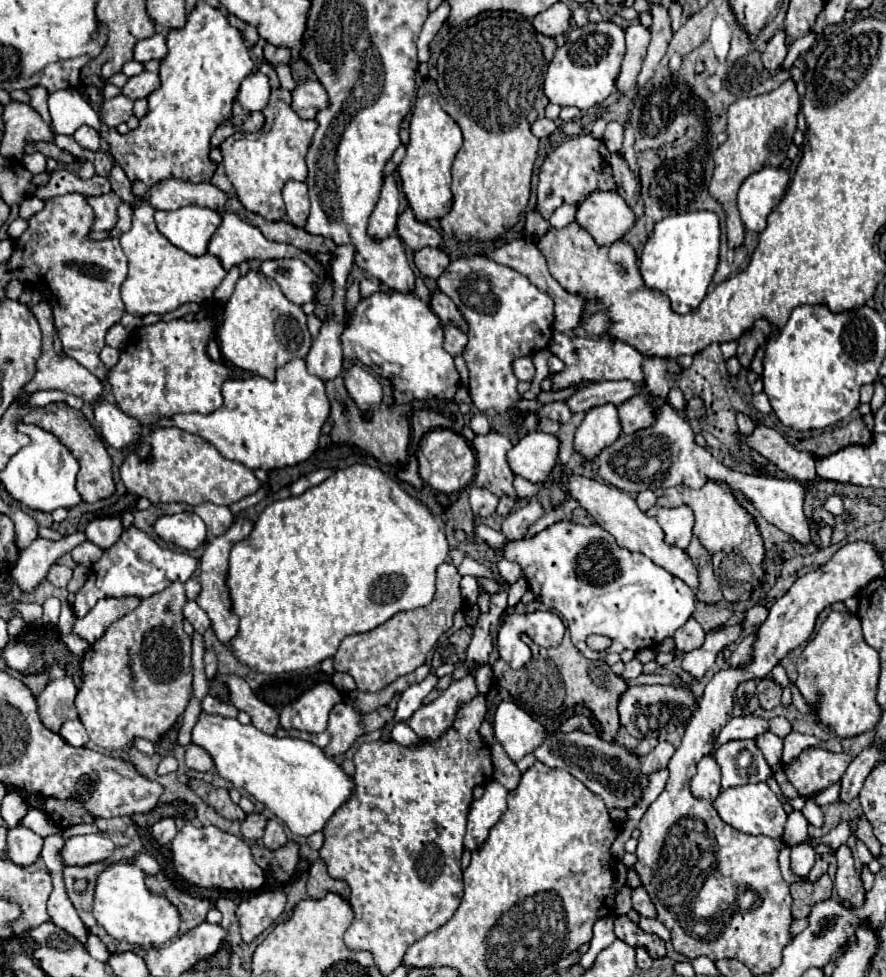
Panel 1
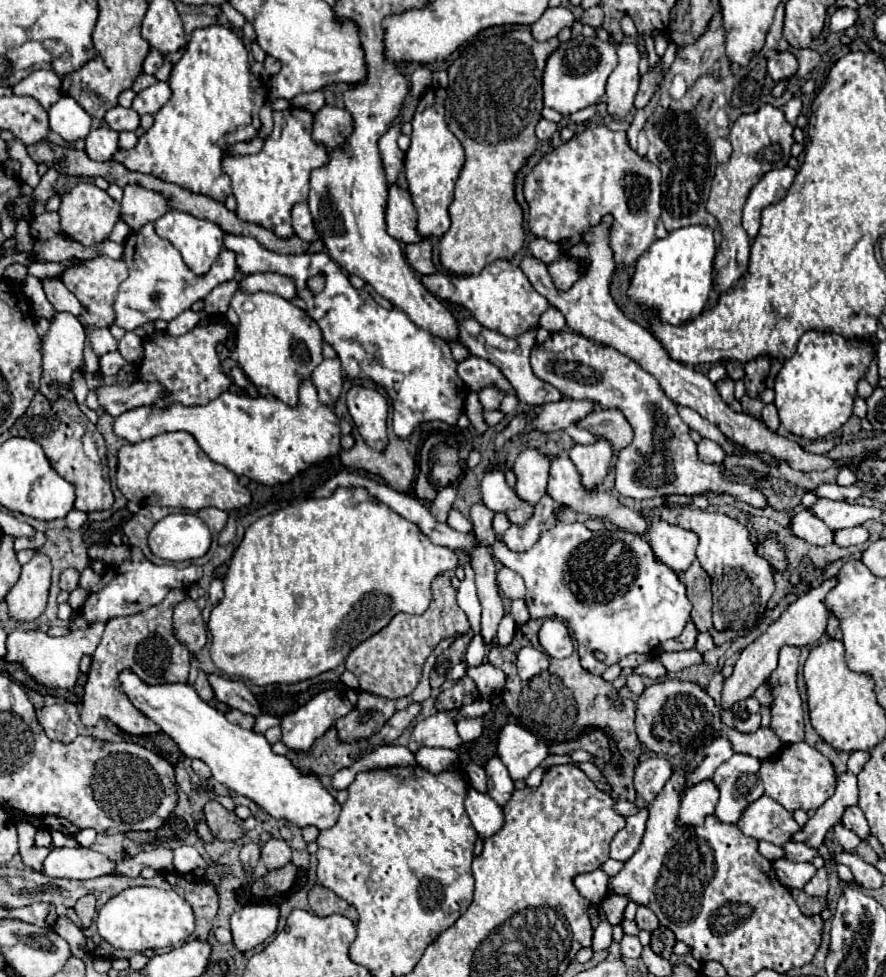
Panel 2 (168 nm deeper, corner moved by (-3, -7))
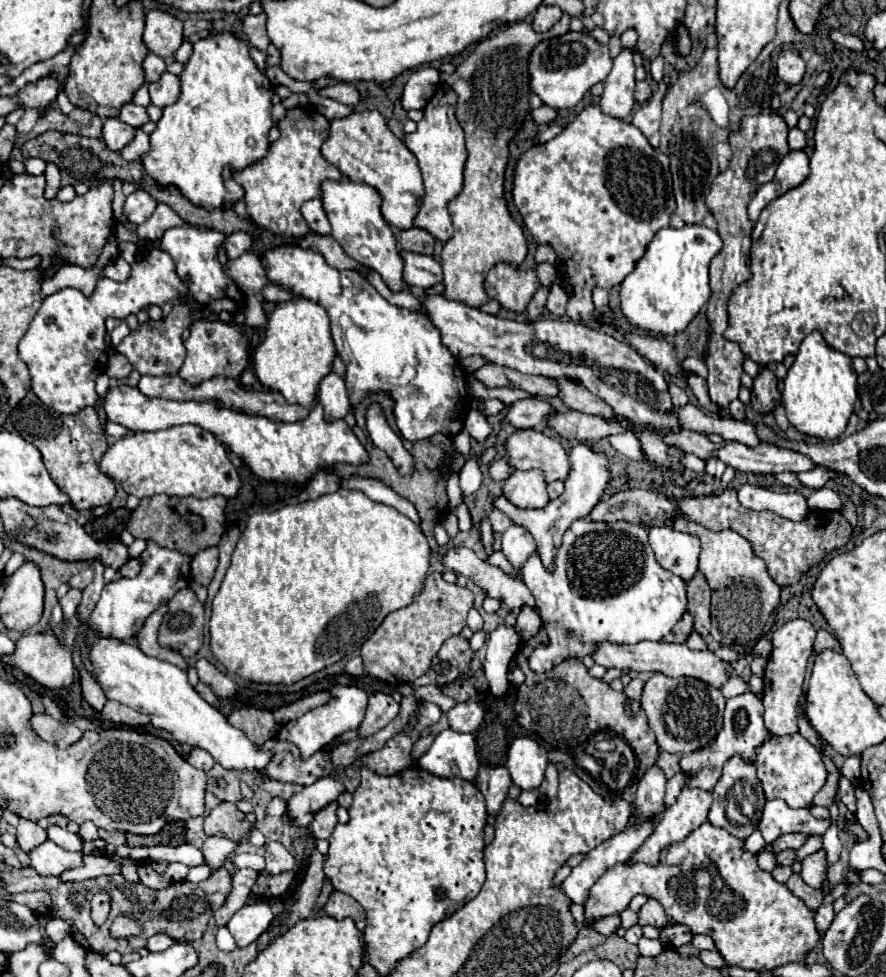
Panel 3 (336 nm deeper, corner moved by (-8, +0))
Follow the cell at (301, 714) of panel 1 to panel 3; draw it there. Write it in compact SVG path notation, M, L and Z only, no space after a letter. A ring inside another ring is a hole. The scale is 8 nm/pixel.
M334 686L330 692L332 692L332 700L328 704L306 712L302 718L294 722L286 722L278 732L280 740L288 740L298 746L300 756L304 760L308 760L314 752L322 750L328 742L332 742L332 738L344 734L346 730L356 730L364 720L366 706L368 706L368 694L364 690L356 686Z

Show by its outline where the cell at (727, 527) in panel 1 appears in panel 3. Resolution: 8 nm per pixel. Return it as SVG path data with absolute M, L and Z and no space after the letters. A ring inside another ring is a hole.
M676 518L674 530L698 536L702 544L700 572L712 590L712 638L722 646L756 642L764 634L770 614L780 604L780 586L768 576L764 560L754 556L750 542L732 530L712 532L688 518Z

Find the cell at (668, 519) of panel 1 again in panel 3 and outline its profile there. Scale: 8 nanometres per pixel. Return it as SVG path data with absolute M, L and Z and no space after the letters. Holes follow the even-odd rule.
M654 526L648 534L656 562L662 568L674 572L686 582L698 572L700 540L696 536L676 532L670 526Z

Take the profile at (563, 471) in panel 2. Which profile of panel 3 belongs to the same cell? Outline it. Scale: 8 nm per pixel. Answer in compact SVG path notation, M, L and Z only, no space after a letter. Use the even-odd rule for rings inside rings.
M524 428L510 434L504 442L504 456L512 470L540 470L546 482L564 480L570 470L562 444L538 428Z

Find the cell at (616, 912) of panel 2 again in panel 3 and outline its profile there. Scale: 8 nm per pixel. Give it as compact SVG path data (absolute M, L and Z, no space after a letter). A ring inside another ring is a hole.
M606 916L606 918L596 920L596 922L592 924L592 928L594 928L598 934L604 934L604 936L610 936L618 926L620 926L620 916Z

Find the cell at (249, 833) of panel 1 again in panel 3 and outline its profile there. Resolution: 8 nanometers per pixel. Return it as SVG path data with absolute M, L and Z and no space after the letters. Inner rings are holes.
M248 868L246 870L238 870L232 876L232 892L226 898L226 904L214 912L214 918L216 918L216 926L218 928L220 926L226 926L228 920L230 920L230 916L248 902L256 878L258 878L258 872L256 870L248 870Z

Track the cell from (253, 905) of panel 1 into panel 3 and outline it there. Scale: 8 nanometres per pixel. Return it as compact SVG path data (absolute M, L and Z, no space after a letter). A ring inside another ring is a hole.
M256 902L242 906L228 922L228 930L236 940L236 946L252 944L274 920L274 912L268 902Z

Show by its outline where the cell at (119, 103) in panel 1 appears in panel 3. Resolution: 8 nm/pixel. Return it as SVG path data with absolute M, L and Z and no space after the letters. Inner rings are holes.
M130 102L130 104L126 104L126 106L122 108L120 120L126 122L126 124L130 124L130 126L134 126L134 128L140 128L140 126L146 124L150 118L148 118L148 114L146 114L146 108Z

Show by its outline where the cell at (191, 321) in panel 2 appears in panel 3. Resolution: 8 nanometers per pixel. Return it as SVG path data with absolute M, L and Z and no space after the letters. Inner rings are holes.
M176 302L172 312L166 318L148 320L148 322L140 324L114 350L124 354L130 360L130 364L134 366L134 370L138 370L142 376L176 376L186 358L182 332L186 326L192 324L194 312L196 312L196 306L190 306L186 302Z

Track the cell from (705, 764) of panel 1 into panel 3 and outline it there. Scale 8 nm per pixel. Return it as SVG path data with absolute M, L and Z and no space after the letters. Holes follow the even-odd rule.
M684 788L684 790L680 792L678 800L676 800L670 808L666 808L662 820L654 826L652 834L650 834L650 836L644 840L644 844L630 856L628 864L644 862L644 864L652 864L652 866L656 866L656 864L660 862L660 852L662 852L664 848L668 848L668 846L674 844L674 842L684 840L692 830L696 830L702 822L706 822L710 804L712 804L712 794L710 794L710 792L704 792L704 790L698 790L698 788L694 788L694 790Z

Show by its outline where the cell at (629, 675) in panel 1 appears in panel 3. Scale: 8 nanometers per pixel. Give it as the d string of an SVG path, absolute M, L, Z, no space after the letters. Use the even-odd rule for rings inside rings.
M634 678L634 680L624 688L624 694L626 694L630 700L640 700L642 688L644 688L644 682L638 680L638 678Z

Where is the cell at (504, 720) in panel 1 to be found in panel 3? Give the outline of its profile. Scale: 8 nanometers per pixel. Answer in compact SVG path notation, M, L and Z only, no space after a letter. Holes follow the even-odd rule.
M528 736L516 738L506 756L506 768L510 772L510 778L520 790L538 788L544 780L546 764L546 750Z

